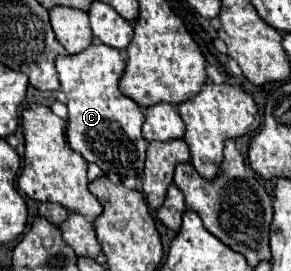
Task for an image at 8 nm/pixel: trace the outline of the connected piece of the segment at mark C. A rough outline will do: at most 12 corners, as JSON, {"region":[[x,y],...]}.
{"region":[[98,41],[58,55],[66,139],[116,177],[140,175],[142,109],[126,61]]}

